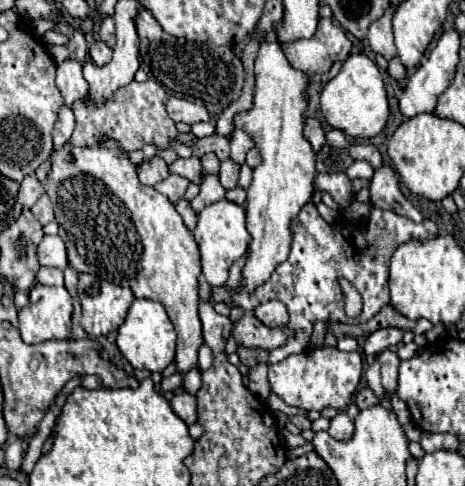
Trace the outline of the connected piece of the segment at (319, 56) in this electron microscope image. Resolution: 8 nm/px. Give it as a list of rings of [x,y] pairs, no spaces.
[[[321,18],[313,38],[283,44],[283,52],[293,68],[303,72],[329,72],[333,62],[343,62],[351,54],[351,42],[331,18]]]

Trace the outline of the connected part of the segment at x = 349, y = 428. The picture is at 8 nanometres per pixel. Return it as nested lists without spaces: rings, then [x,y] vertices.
[[[339,412],[333,420],[331,420],[331,426],[329,426],[329,434],[335,438],[335,440],[351,440],[351,434],[353,434],[355,426],[353,422],[347,418],[345,412]]]

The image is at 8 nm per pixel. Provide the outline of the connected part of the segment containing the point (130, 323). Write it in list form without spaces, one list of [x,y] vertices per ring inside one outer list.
[[[133,300],[125,322],[117,334],[117,346],[125,360],[137,370],[163,372],[175,358],[175,330],[161,302],[155,300]]]

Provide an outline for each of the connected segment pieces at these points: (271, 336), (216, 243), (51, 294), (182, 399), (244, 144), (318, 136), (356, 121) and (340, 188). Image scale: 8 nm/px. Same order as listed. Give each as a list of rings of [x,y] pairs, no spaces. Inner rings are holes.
[[[245,312],[245,316],[233,326],[233,336],[237,344],[245,348],[265,348],[265,350],[275,350],[283,346],[289,338],[295,336],[295,330],[287,326],[279,328],[269,328],[263,322],[255,318],[253,312]]]
[[[229,200],[215,202],[207,206],[197,220],[197,226],[193,230],[195,242],[201,248],[201,264],[203,264],[203,276],[211,286],[223,286],[229,276],[229,268],[235,260],[239,260],[249,246],[249,232],[245,228],[245,210]]]
[[[35,284],[31,288],[29,304],[19,312],[19,332],[23,342],[39,344],[47,340],[65,340],[71,332],[71,312],[73,312],[73,304],[65,286]]]
[[[177,392],[171,400],[171,408],[173,412],[185,422],[185,424],[195,424],[197,422],[197,402],[195,396],[187,394],[187,392]]]
[[[235,130],[233,132],[233,142],[231,142],[231,160],[237,162],[239,166],[245,164],[245,154],[247,150],[253,146],[253,140],[251,136],[247,136],[243,130]]]
[[[317,118],[305,120],[305,138],[311,142],[315,152],[319,152],[321,146],[325,144],[325,130],[323,130],[323,124]]]
[[[351,54],[343,64],[339,74],[327,82],[321,92],[321,112],[325,120],[343,130],[351,138],[371,138],[377,136],[387,122],[389,108],[387,108],[387,92],[381,78],[381,72],[373,60],[365,54]]]
[[[343,172],[317,174],[313,184],[315,184],[315,188],[329,192],[333,196],[333,200],[341,206],[347,206],[351,200],[351,180]]]

